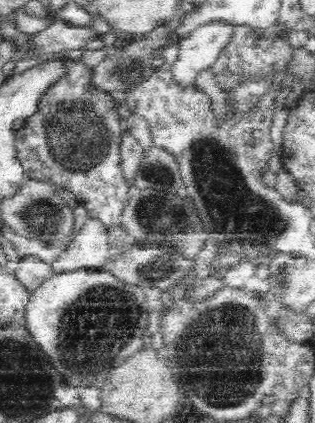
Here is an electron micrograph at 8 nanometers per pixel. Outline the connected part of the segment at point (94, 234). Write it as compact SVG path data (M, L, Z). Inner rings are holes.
M86 219L68 247L52 261L50 273L104 270L109 260L107 229L97 219Z

